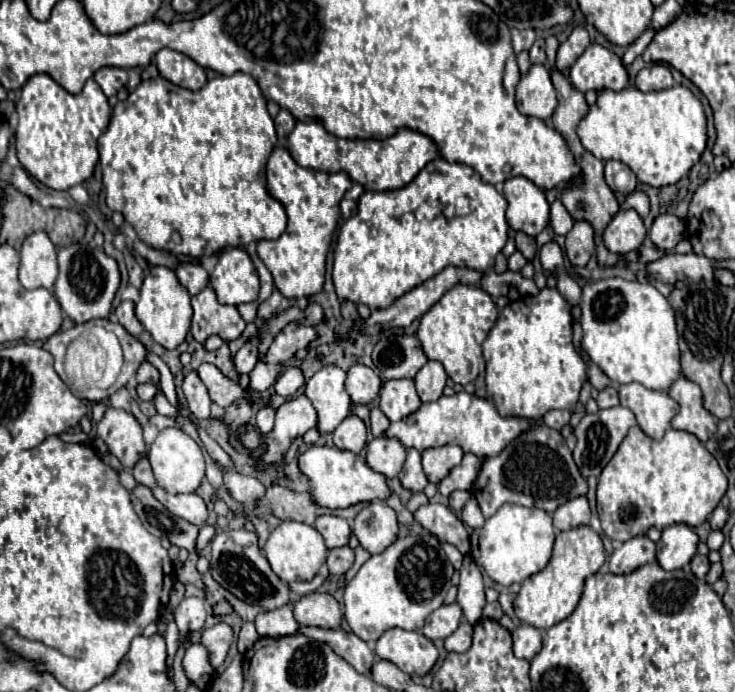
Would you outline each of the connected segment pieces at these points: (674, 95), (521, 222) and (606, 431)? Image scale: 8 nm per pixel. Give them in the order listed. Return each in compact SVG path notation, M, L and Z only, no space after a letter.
M683 85L651 93L641 93L633 87L619 93L605 89L599 93L597 103L589 107L577 133L583 147L595 157L621 161L641 183L665 187L687 177L691 167L699 163L707 147L707 117L701 101Z
M511 177L503 185L503 195L509 203L507 223L515 231L537 237L549 223L549 203L545 193L525 177Z
M621 405L611 407L611 409L603 409L603 411L599 411L599 413L595 413L595 415L589 415L589 413L587 413L587 415L581 419L581 423L579 423L579 425L575 427L575 431L573 431L575 437L577 437L577 445L575 445L575 449L573 449L573 459L575 459L579 471L581 471L581 475L583 475L585 479L589 479L589 477L599 477L599 475L601 475L601 471L603 471L605 465L611 461L611 457L615 455L615 451L617 451L617 447L621 445L623 437L627 435L627 431L629 431L633 425L637 425L635 415L633 415L627 407L621 407Z

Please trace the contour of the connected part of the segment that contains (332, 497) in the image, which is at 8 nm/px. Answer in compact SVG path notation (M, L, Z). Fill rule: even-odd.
M311 445L305 453L299 455L299 471L309 479L311 499L319 507L327 507L327 509L351 507L361 501L387 499L391 495L389 487L385 485L385 477L381 473L371 471L367 463L361 461L355 453L339 451L335 447Z

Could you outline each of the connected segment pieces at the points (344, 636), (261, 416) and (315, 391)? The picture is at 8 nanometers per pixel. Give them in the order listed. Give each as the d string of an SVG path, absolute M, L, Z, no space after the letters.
M299 627L299 633L313 637L315 641L327 643L339 657L343 657L359 673L365 675L371 673L371 667L375 663L375 653L355 633L347 633L343 629L333 631L333 629L319 629L319 627Z
M261 407L257 413L257 427L261 429L261 433L271 433L273 431L273 419L275 419L275 411L271 407Z
M325 365L305 383L305 395L319 415L317 429L321 433L333 433L351 413L351 397L347 395L343 383L345 371L337 365Z

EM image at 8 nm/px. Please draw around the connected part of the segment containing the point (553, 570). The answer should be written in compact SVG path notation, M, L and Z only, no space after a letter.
M579 525L575 529L569 529L569 531L561 531L555 539L555 545L553 545L553 557L549 561L549 565L539 571L537 575L525 579L521 583L521 591L515 599L515 613L517 617L523 621L523 623L529 623L529 625L535 625L537 629L549 629L553 627L555 623L563 621L565 617L569 617L573 613L573 609L577 607L577 601L581 597L581 591L583 591L583 583L589 575L595 575L601 565L605 563L605 547L603 547L603 541L601 537L589 527L589 525Z

